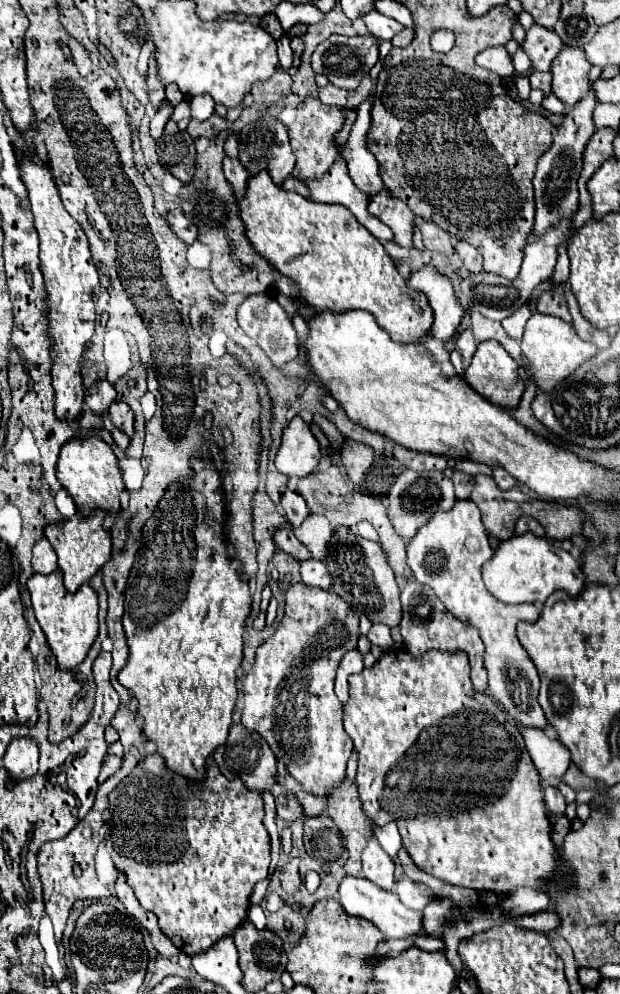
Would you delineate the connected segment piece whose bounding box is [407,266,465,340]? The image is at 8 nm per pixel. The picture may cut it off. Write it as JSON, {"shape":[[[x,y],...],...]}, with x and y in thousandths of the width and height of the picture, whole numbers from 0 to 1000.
{"shape":[[[682,268],[673,274],[663,274],[656,286],[669,292],[685,294],[692,300],[702,318],[692,338],[724,342],[750,316],[750,310],[731,292],[731,284],[702,268]]]}

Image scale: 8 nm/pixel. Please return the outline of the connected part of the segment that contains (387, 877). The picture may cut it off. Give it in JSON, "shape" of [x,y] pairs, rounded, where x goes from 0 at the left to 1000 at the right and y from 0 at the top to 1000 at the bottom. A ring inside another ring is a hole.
{"shape":[[[598,843],[592,853],[585,855],[585,879],[592,885],[608,889],[618,895],[634,893],[634,865],[631,861],[615,853],[615,849]]]}

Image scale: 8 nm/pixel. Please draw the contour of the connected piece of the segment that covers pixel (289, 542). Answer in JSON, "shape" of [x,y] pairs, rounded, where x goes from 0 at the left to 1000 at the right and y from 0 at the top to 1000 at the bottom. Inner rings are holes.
{"shape":[[[456,531],[444,535],[444,547],[450,553],[466,555],[476,563],[498,563],[502,555],[479,543],[479,539],[473,537],[469,531]]]}

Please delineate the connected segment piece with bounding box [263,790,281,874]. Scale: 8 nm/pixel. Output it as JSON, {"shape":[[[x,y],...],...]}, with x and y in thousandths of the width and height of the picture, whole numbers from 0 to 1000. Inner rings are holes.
{"shape":[[[424,795],[424,807],[427,807],[427,833],[437,841],[437,873],[434,873],[434,877],[440,879],[447,865],[450,865],[453,849],[450,849],[450,837],[444,831],[444,805],[440,805],[437,795]]]}

